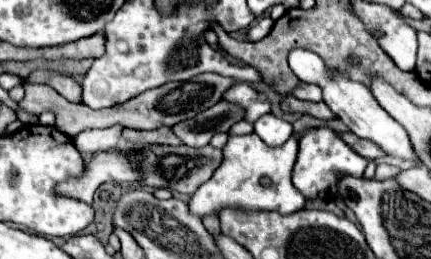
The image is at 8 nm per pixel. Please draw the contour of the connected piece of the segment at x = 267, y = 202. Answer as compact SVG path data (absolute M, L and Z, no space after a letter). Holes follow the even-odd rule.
M257 133L249 135L229 135L227 145L223 147L223 161L213 173L209 181L205 181L189 199L189 213L197 217L207 217L207 215L219 215L221 209L241 209L241 211L277 211L281 215L289 215L293 211L303 209L305 197L295 189L291 175L293 175L293 165L297 161L297 139L291 137L285 141L281 147L269 147L265 145ZM263 179L269 179L269 185L263 185Z

